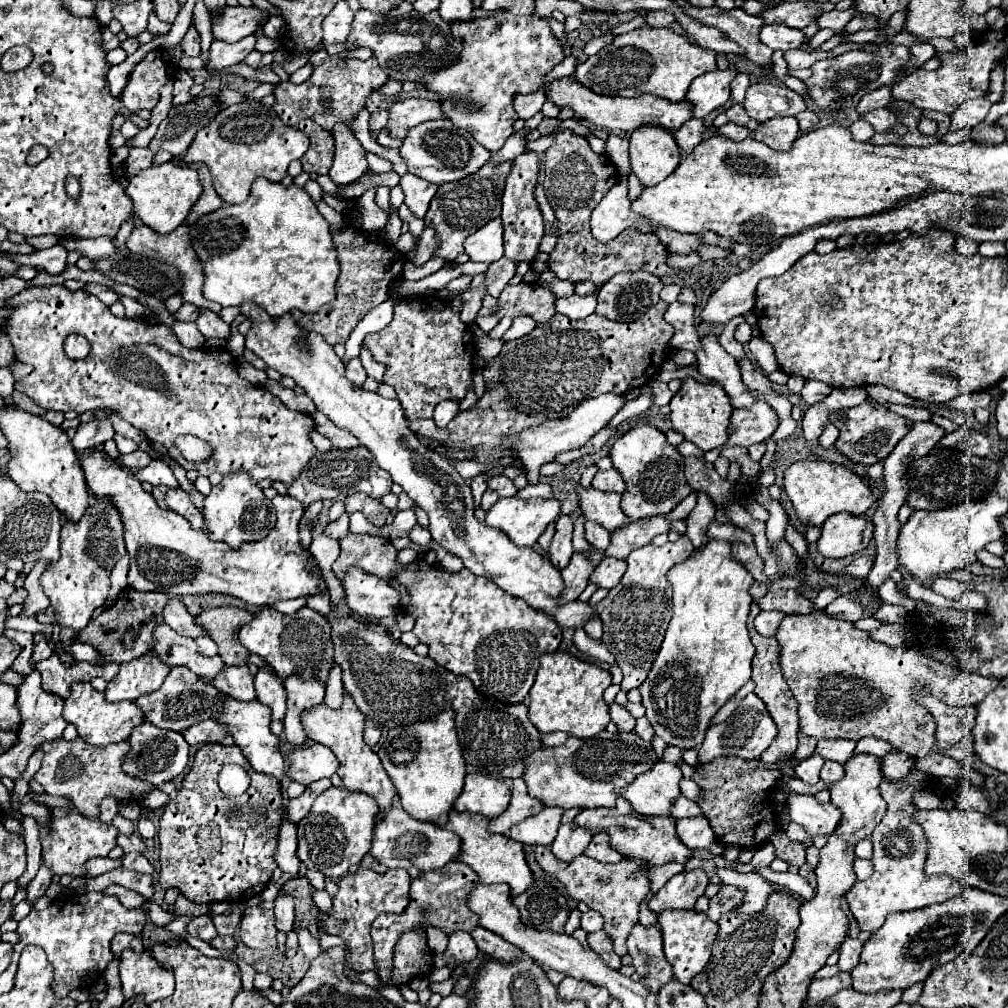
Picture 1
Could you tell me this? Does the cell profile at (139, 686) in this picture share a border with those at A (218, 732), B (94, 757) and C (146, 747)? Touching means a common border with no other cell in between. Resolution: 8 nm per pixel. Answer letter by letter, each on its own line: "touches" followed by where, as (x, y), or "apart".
A: apart
B: apart
C: apart

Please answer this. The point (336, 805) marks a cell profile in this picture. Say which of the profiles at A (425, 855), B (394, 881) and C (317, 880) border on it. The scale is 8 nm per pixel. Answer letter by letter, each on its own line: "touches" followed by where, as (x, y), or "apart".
A: touches (371, 837)
B: touches (346, 873)
C: touches (315, 870)

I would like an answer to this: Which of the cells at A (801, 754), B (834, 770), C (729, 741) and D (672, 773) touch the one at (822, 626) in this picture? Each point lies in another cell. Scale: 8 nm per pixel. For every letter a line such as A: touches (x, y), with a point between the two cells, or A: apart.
A: touches (808, 735)
B: apart
C: apart
D: apart

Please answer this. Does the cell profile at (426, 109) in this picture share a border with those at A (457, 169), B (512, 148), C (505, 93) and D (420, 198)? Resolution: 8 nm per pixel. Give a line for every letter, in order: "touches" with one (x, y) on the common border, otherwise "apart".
A: touches (420, 123)
B: apart
C: touches (442, 109)
D: apart

